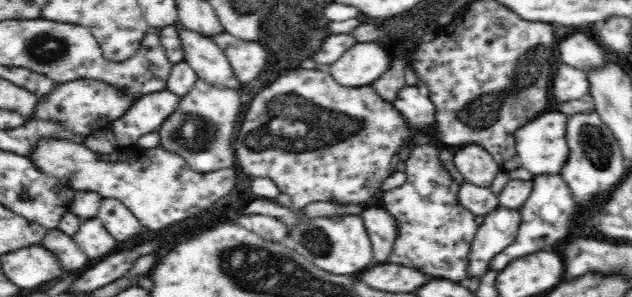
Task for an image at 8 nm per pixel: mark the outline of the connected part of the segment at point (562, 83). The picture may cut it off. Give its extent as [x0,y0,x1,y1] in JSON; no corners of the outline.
[551,62,590,102]

